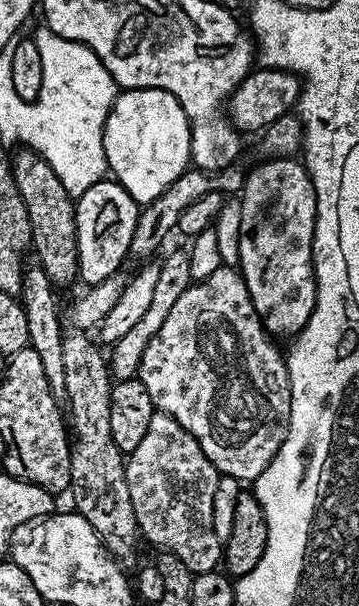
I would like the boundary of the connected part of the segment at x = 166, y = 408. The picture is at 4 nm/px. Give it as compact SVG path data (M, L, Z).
M223 264L207 279L195 281L186 289L184 296L180 296L180 300L176 300L176 304L172 304L172 312L168 312L168 320L164 320L160 332L156 332L156 336L152 336L148 348L144 348L143 358L140 360L137 372L137 377L141 378L148 388L148 396L152 396L155 411L172 416L178 421L196 439L200 448L204 448L204 456L208 456L208 460L212 460L219 475L237 478L242 484L253 483L254 479L260 476L260 472L264 472L264 468L268 468L270 461L278 455L280 444L284 444L286 433L290 430L290 414L252 414L252 412L248 412L248 410L264 410L264 392L268 392L276 410L282 410L282 412L290 410L290 373L286 370L286 359L283 351L278 351L270 342L273 342L271 335L267 334L266 327L262 325L262 319L258 317L241 273L234 268L229 270L229 265Z

